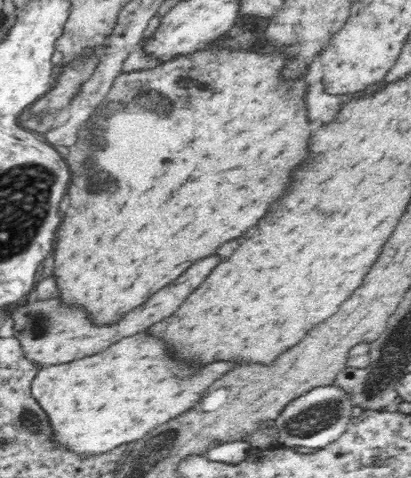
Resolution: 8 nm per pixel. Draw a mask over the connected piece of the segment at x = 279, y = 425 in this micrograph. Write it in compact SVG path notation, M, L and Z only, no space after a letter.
M335 383L330 386L316 386L284 408L282 415L275 421L274 428L278 430L276 443L292 448L325 448L346 432L350 420L353 419L353 407L350 394L346 394Z

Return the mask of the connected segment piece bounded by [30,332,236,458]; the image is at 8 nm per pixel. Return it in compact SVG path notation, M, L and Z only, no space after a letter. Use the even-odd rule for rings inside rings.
M142 332L122 338L96 356L41 366L30 390L48 415L52 439L60 449L88 458L110 453L122 444L134 444L156 426L190 410L212 380L218 380L234 366L234 362L214 362L200 372L192 372L182 362L172 360L162 342Z

